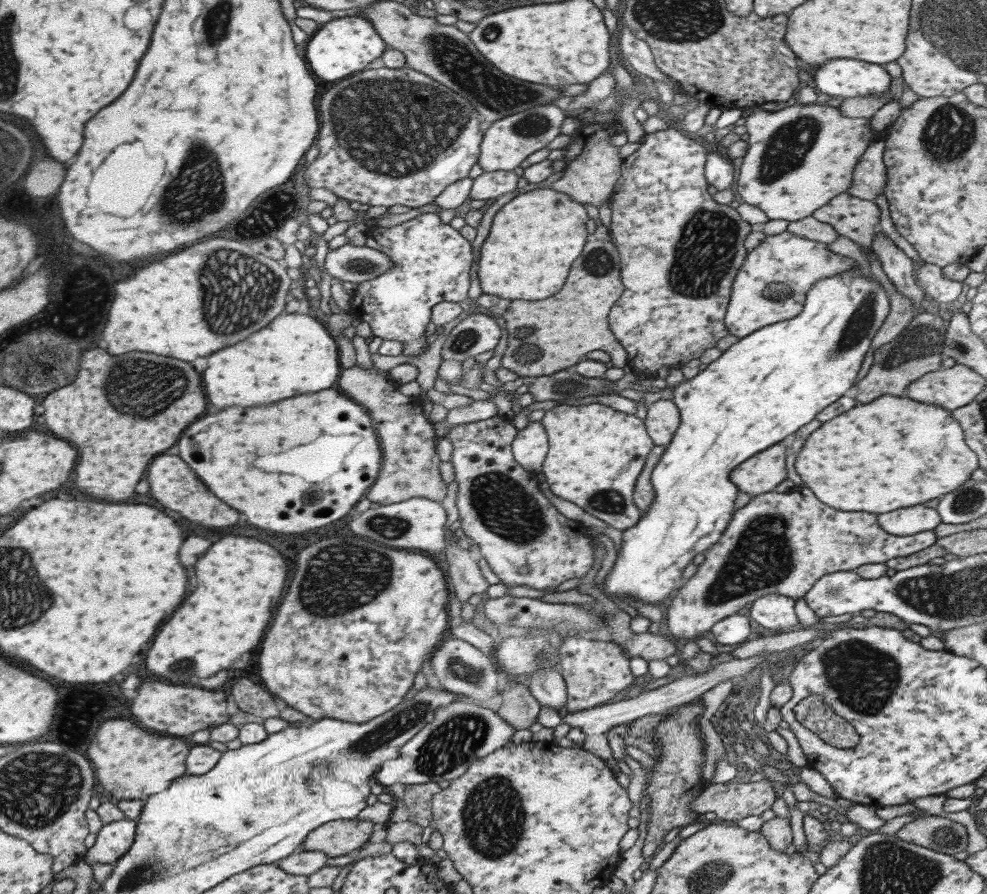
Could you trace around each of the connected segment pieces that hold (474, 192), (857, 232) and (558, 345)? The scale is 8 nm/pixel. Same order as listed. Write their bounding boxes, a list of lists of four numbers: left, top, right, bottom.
[[468,171,518,200],[811,192,879,254],[499,238,627,381]]

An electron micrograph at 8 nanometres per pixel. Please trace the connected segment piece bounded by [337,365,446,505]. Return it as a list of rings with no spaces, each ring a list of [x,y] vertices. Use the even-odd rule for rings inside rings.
[[[354,365],[341,370],[338,379],[340,393],[359,404],[369,415],[380,446],[381,466],[363,498],[379,505],[396,504],[414,497],[441,503],[446,495],[446,484],[437,469],[440,460],[435,453],[434,428],[423,417],[420,400],[403,396],[398,384],[387,380],[377,368],[362,370]]]

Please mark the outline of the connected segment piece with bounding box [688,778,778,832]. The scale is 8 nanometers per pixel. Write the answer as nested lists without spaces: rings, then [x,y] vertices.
[[[766,778],[744,783],[743,780],[737,783],[710,784],[705,787],[701,794],[692,802],[688,802],[688,807],[692,808],[698,815],[705,812],[713,812],[716,821],[726,823],[736,823],[738,827],[753,832],[758,831],[763,823],[759,816],[761,812],[770,808],[775,802],[777,793],[774,793],[774,787]]]

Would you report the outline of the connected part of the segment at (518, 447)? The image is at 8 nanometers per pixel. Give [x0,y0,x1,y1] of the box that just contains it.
[511,422,547,472]

